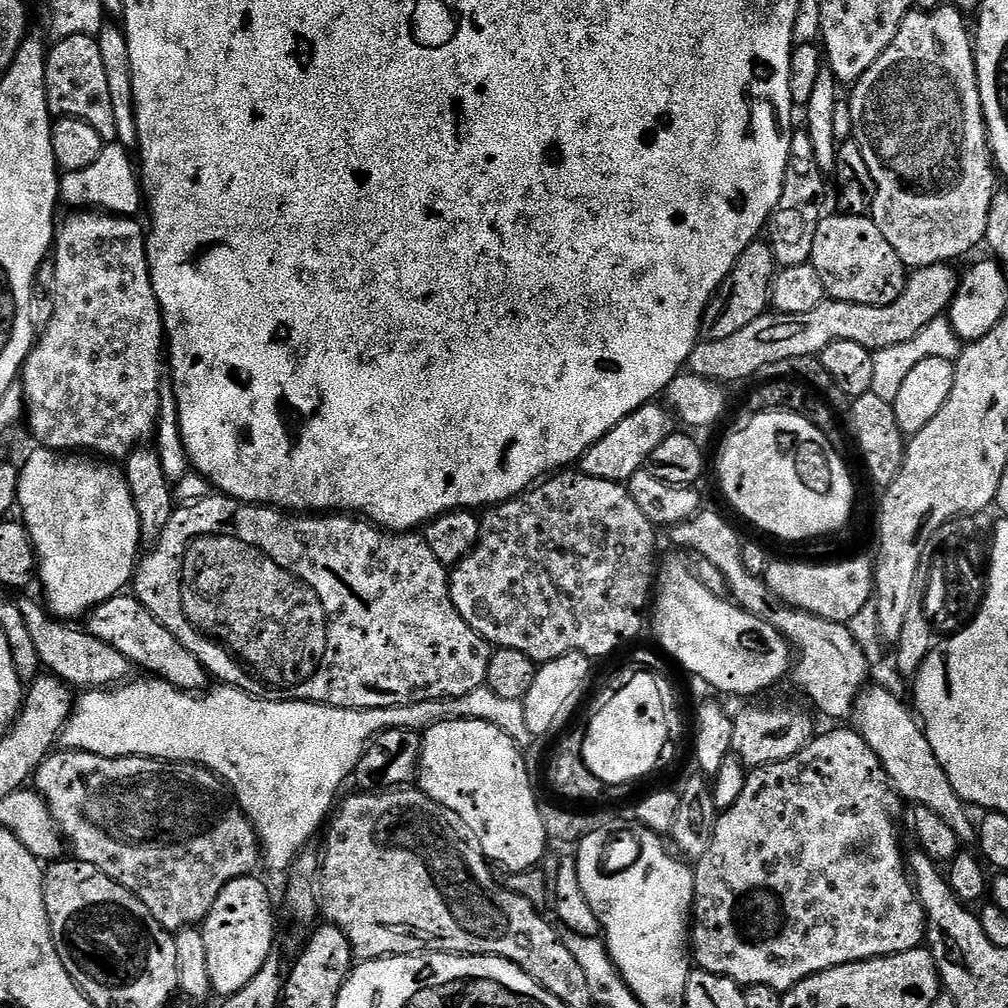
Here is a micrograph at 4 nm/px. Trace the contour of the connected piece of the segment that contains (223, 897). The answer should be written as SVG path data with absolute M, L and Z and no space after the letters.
M255 875L243 876L237 880L231 880L218 894L210 914L205 918L202 931L206 942L206 966L210 966L210 982L212 991L220 998L233 996L262 966L267 962L268 957L273 955L272 943L276 940L276 916L272 913L272 896L262 881L256 880Z

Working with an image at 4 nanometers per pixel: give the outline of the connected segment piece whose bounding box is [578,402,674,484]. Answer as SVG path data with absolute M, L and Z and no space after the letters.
M653 402L643 404L634 414L622 418L610 434L598 438L594 446L586 450L586 454L578 462L579 471L585 472L587 476L594 478L606 478L610 482L624 484L634 474L638 474L647 465L650 454L654 454L656 449L664 439L670 438L674 430L674 416L663 403Z

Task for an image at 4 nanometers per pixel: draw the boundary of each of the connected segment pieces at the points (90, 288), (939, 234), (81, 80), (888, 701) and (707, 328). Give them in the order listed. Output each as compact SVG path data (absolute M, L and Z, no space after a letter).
M76 210L59 221L54 237L54 261L56 263L56 283L54 285L54 316L49 325L39 333L33 343L32 353L22 369L24 385L24 407L26 423L36 439L37 445L57 450L83 450L100 458L123 461L130 453L145 442L153 439L156 423L160 417L160 371L166 368L166 337L164 320L160 317L160 303L154 294L154 286L148 269L148 245L145 229L140 229L139 219L114 216L99 210Z
M955 6L935 8L929 12L913 10L908 17L898 26L898 34L894 34L894 42L878 54L878 60L862 78L851 85L852 96L847 97L850 106L850 118L852 119L852 139L856 141L858 150L862 150L862 159L870 170L870 178L876 183L876 193L872 203L872 221L882 230L882 238L898 250L905 269L915 270L934 266L935 264L946 264L956 262L959 256L972 252L976 247L984 244L986 234L986 218L990 216L994 194L998 191L998 181L994 169L994 157L988 142L988 125L984 122L984 111L980 101L980 87L976 77L976 53L974 51L974 40L970 35L970 28L964 25L965 13Z
M64 36L56 45L48 48L46 98L53 117L69 116L82 122L90 122L90 126L94 126L94 130L98 130L98 134L106 142L116 140L114 110L110 110L110 89L106 83L106 69L102 63L102 50L98 50L95 36Z
M872 682L858 694L850 720L855 731L860 733L880 760L887 783L901 801L908 800L904 802L909 805L921 804L926 810L932 810L938 818L942 818L942 822L946 822L946 826L950 826L961 845L972 846L977 843L977 825L968 817L969 809L954 790L954 786L950 786L946 770L942 770L923 727L910 708L908 710L888 689Z
M756 239L746 246L732 267L732 273L720 284L720 289L713 296L700 320L700 335L706 340L730 338L730 334L738 334L745 326L750 326L754 318L765 315L770 308L770 291L772 278L778 271L778 265L772 247L763 239Z

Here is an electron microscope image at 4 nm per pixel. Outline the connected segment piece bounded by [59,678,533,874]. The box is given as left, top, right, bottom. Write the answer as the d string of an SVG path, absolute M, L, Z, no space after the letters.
M159 678L144 679L148 680L133 679L107 690L81 691L75 697L72 717L60 733L59 743L73 752L89 752L106 758L148 756L151 760L174 760L209 768L228 785L236 803L248 815L260 840L263 863L268 863L280 874L287 873L297 856L309 847L308 839L315 834L316 827L329 819L338 800L336 791L343 786L347 776L349 779L355 773L362 754L379 732L391 728L423 730L443 720L471 718L498 726L498 730L511 740L528 742L533 739L530 726L526 726L524 702L501 698L487 686L470 690L470 694L453 700L358 709L331 708L329 704L310 704L307 700L270 700L231 686L217 687L216 696L212 690L193 694L181 692Z

